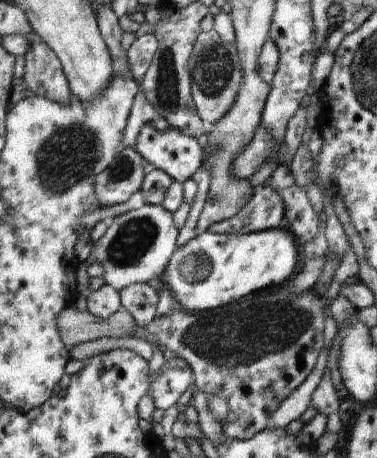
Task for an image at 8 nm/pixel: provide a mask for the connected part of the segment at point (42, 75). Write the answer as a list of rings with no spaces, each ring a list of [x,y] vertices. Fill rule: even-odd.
[[[34,31],[26,36],[29,41],[29,49],[24,55],[26,86],[36,97],[67,103],[72,94],[58,57]]]

